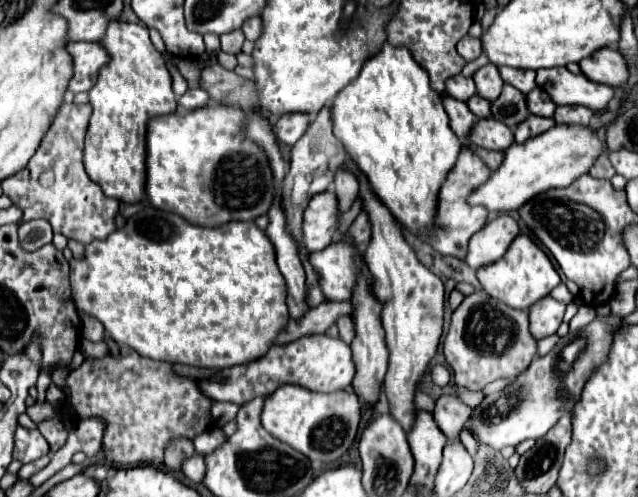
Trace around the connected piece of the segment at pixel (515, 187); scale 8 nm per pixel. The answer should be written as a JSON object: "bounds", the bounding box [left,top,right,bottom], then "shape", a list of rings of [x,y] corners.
{"bounds":[468,124,604,212],"shape":[[[556,124],[550,132],[542,136],[532,136],[524,144],[512,144],[506,150],[506,158],[502,166],[492,172],[488,182],[478,186],[468,198],[470,204],[480,204],[490,212],[510,212],[518,210],[526,200],[550,190],[550,188],[566,188],[578,176],[586,174],[596,158],[604,152],[604,144],[598,138],[596,130],[578,124]]]}

